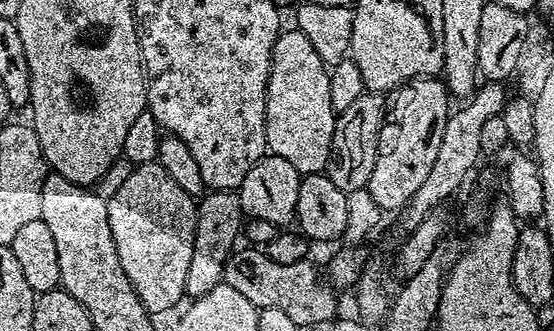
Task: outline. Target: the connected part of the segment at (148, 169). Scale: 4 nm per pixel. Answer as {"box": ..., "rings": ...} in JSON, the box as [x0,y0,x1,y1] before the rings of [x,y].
{"box":[107,161,197,315],"rings":[[[153,161],[133,168],[131,176],[123,182],[123,187],[119,187],[119,191],[115,191],[115,195],[107,202],[107,215],[109,216],[111,235],[115,239],[115,251],[119,251],[119,263],[123,263],[123,271],[127,271],[127,279],[131,279],[131,283],[135,287],[135,295],[139,295],[139,299],[147,312],[151,315],[158,315],[157,313],[165,313],[168,309],[175,308],[177,304],[180,306],[182,304],[181,297],[184,298],[186,296],[187,267],[191,267],[191,251],[195,247],[197,206],[194,198],[190,197],[187,191],[183,191],[183,187],[179,187],[179,183],[175,183],[175,179],[171,179],[171,175],[167,175],[167,171],[163,171],[161,165]]]}

